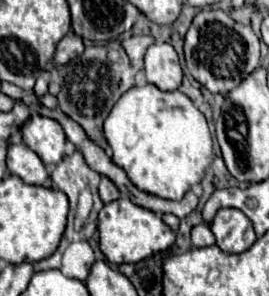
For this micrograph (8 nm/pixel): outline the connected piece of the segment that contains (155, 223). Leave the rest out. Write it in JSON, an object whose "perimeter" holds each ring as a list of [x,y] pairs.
{"perimeter":[[[116,199],[116,203],[108,203],[98,213],[98,233],[100,233],[100,251],[110,263],[138,263],[154,253],[166,251],[174,243],[172,229],[152,211],[134,205],[130,199]]]}

